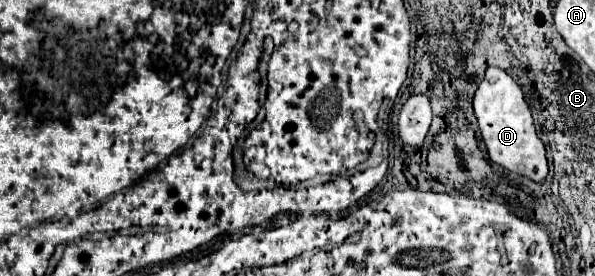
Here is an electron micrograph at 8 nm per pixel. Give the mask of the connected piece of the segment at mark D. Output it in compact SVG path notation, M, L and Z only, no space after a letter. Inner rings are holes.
M490 67L486 71L486 77L474 95L474 113L490 161L538 183L546 179L548 161L546 161L544 143L536 135L534 119L520 85L504 69Z

